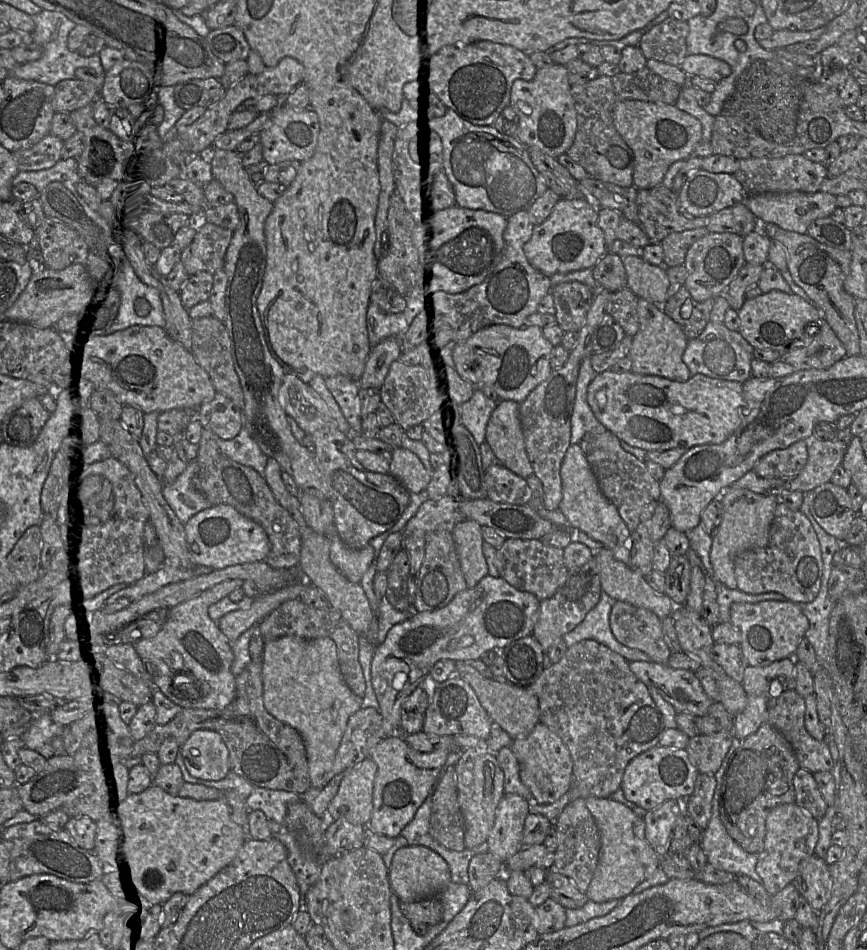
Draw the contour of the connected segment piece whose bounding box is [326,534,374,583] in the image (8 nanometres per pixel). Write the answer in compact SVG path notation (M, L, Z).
M339 534L326 536L330 539L331 562L350 582L359 583L374 559L370 543L361 549L351 549L343 543Z

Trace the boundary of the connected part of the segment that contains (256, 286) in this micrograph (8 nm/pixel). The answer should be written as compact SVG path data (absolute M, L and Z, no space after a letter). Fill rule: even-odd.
M212 149L205 150L200 155L211 164L214 180L219 181L226 191L234 196L234 202L239 212L239 225L233 231L231 242L228 246L224 271L227 274L227 288L225 294L225 318L222 321L229 333L231 354L235 370L238 374L244 395L244 407L242 408L243 426L249 435L258 444L261 451L268 457L274 458L280 464L282 471L290 474L301 491L314 489L315 495L320 499L328 499L328 486L316 461L314 452L303 446L293 435L288 415L279 400L279 390L285 375L284 368L270 353L262 326L261 317L257 307L257 298L262 288L263 275L266 264L266 239L264 234L265 221L272 211L273 202L258 193L257 186L250 180L246 168L242 164L242 154L236 150Z

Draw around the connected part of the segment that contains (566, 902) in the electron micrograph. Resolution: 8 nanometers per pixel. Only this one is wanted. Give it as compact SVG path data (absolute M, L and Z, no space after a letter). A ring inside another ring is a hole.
M552 867L547 871L546 881L550 888L550 897L565 909L581 908L589 899L566 876Z

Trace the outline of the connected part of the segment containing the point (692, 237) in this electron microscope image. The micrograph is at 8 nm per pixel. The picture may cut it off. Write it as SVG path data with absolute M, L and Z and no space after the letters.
M703 228L674 232L660 241L663 249L664 267L675 267L684 264L689 247L709 232Z

